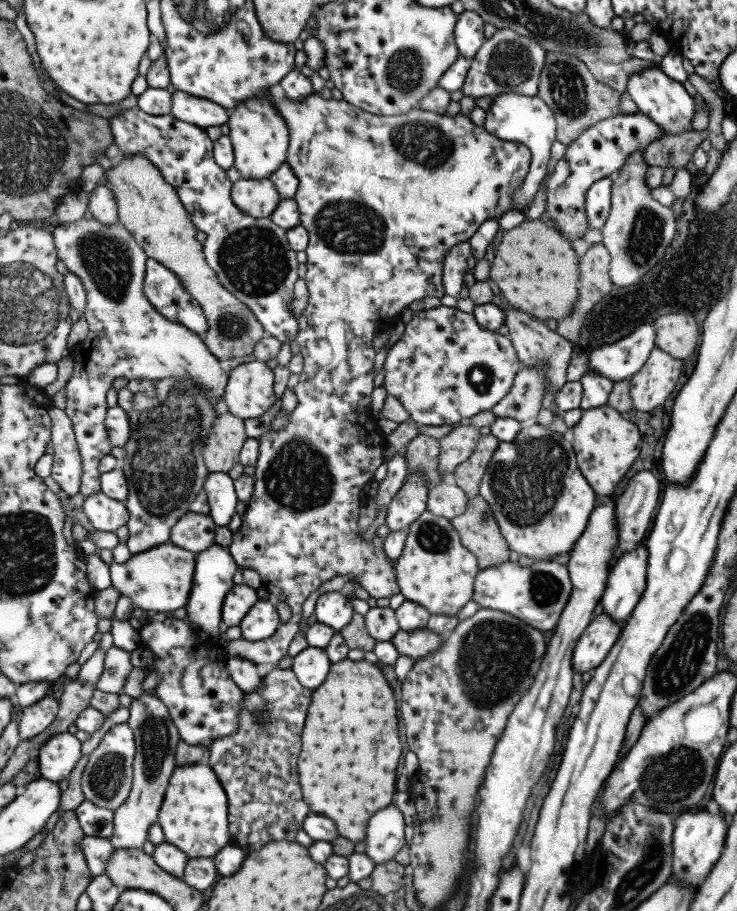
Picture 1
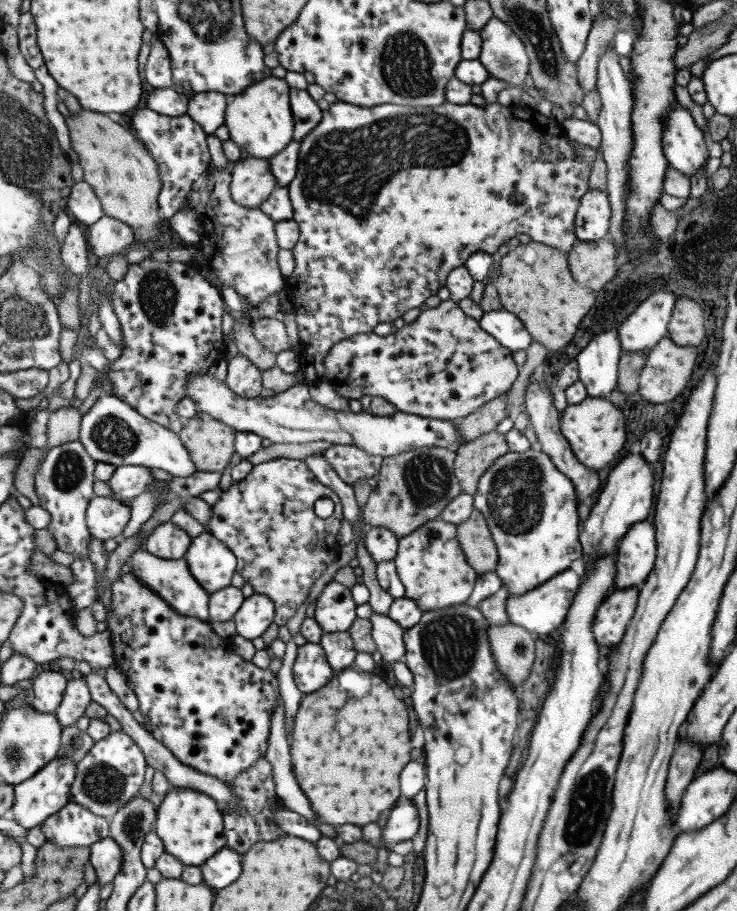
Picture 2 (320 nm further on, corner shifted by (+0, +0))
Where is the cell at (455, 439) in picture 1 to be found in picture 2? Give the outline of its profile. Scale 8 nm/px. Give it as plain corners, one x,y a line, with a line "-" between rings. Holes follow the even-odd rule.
507,392
488,400
470,415
457,420
460,444
468,443
486,432
495,431
495,426
506,417

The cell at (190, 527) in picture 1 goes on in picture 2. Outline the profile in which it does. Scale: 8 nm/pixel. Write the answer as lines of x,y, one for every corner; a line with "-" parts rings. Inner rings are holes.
169,522
155,528
147,539
145,548
149,553
165,560
179,560
186,558
193,539
187,531

